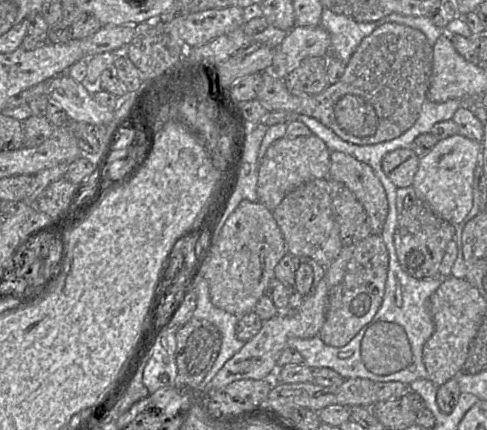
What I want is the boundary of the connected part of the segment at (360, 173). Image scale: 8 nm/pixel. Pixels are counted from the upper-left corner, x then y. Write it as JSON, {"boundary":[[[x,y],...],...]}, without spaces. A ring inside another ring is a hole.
{"boundary":[[[331,151],[329,179],[347,186],[366,211],[371,234],[381,235],[389,206],[385,189],[373,169],[346,153]]]}

